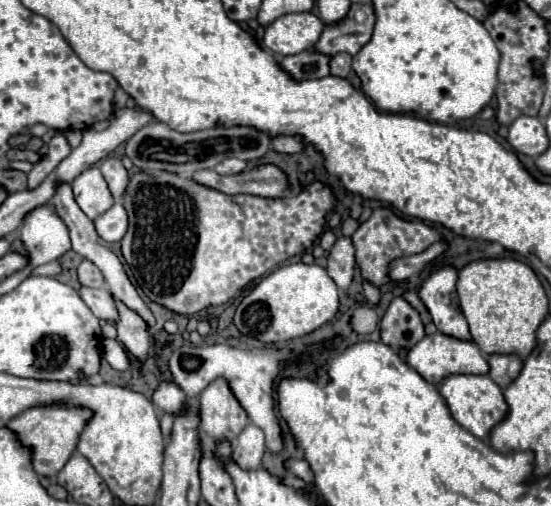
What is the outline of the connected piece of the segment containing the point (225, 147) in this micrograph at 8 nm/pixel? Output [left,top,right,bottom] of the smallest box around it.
[125,122,271,174]

